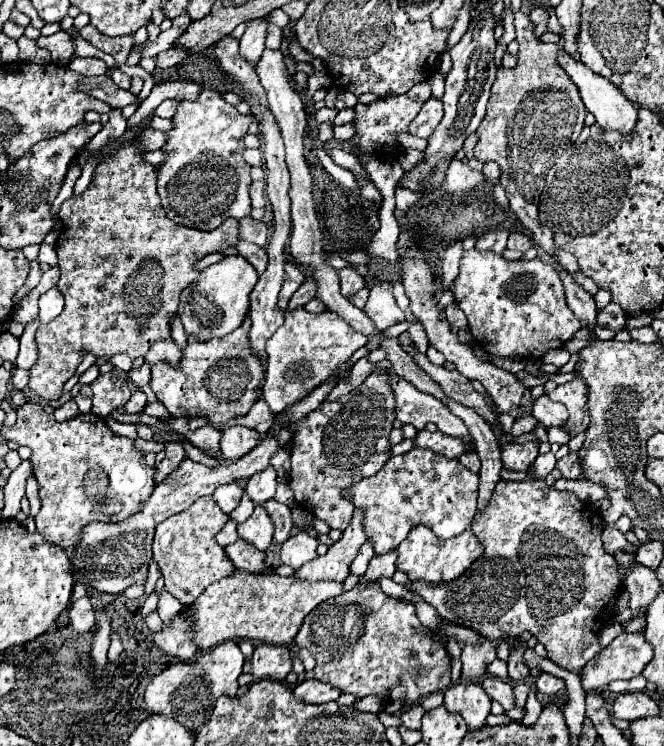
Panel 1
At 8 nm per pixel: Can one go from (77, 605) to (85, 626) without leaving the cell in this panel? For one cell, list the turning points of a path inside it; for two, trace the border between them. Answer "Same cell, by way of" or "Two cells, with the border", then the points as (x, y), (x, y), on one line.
Same cell, by way of (77, 616)

